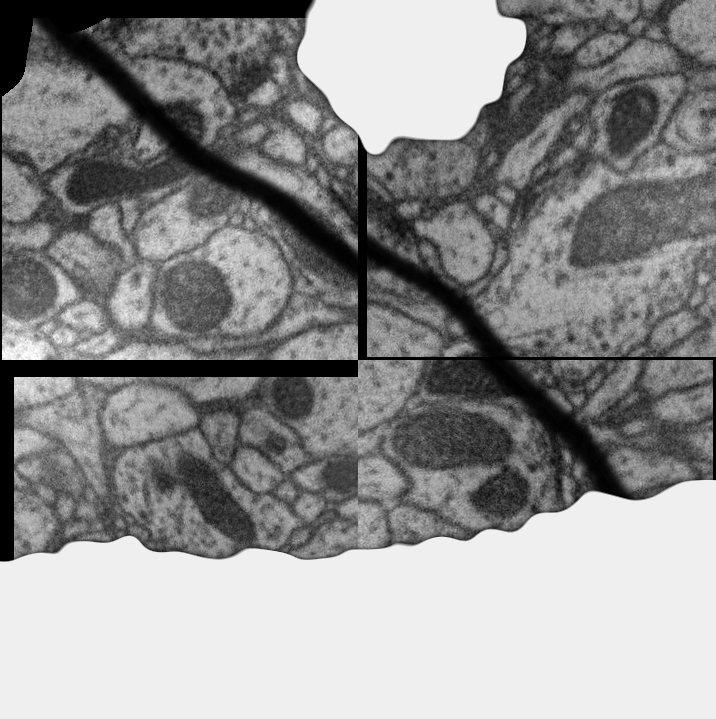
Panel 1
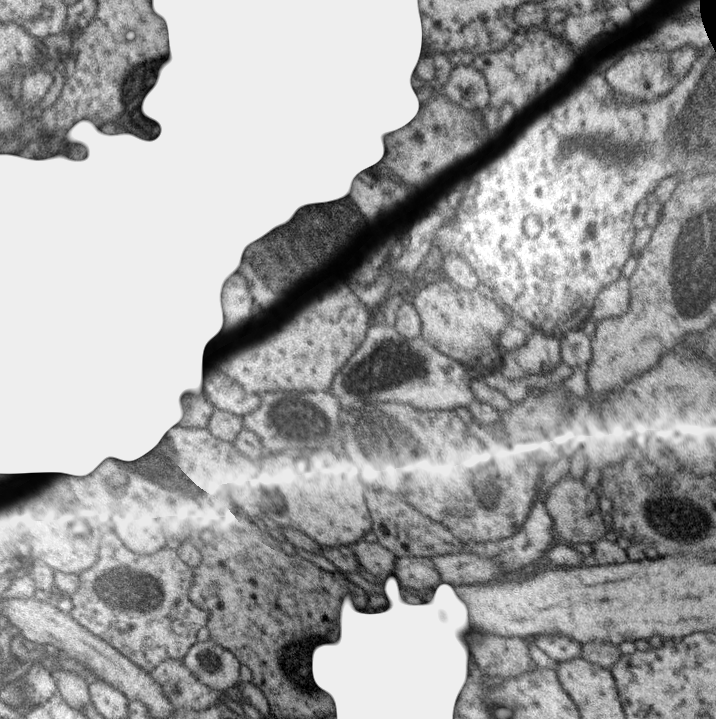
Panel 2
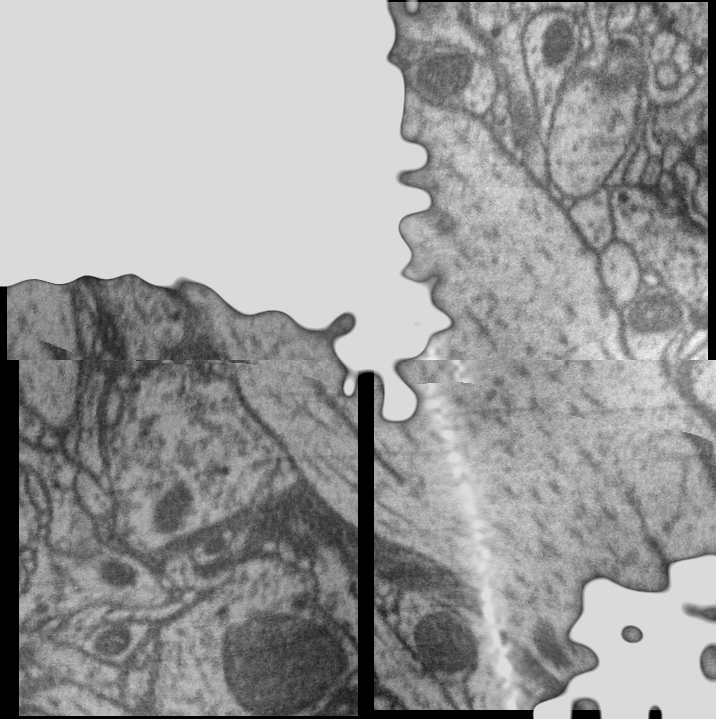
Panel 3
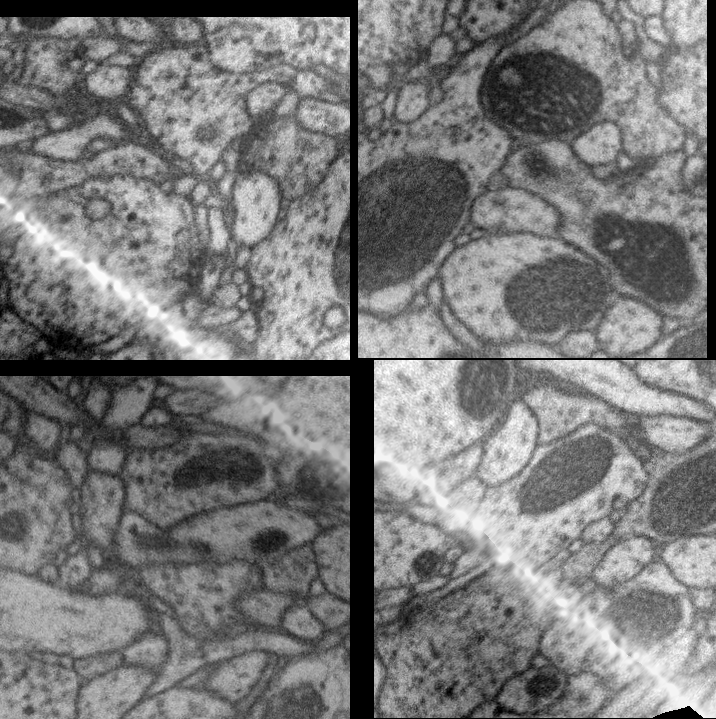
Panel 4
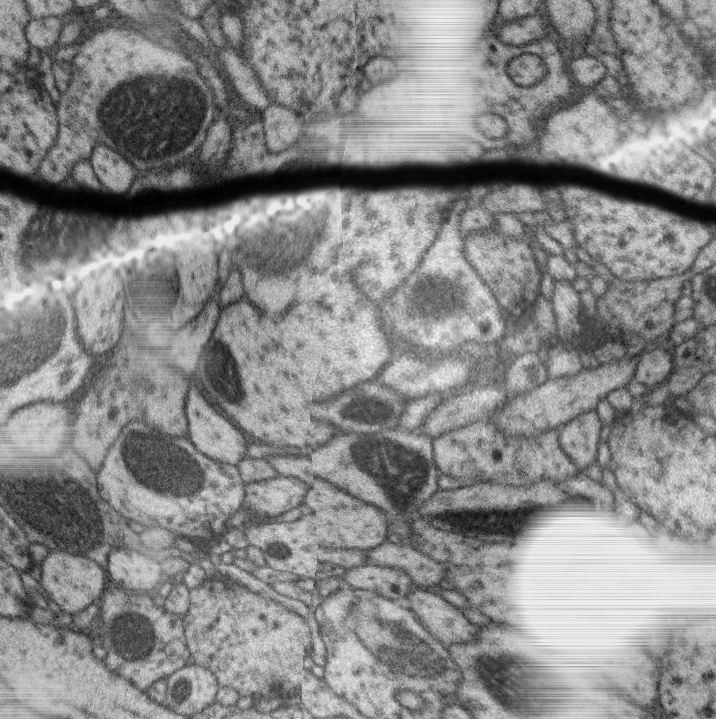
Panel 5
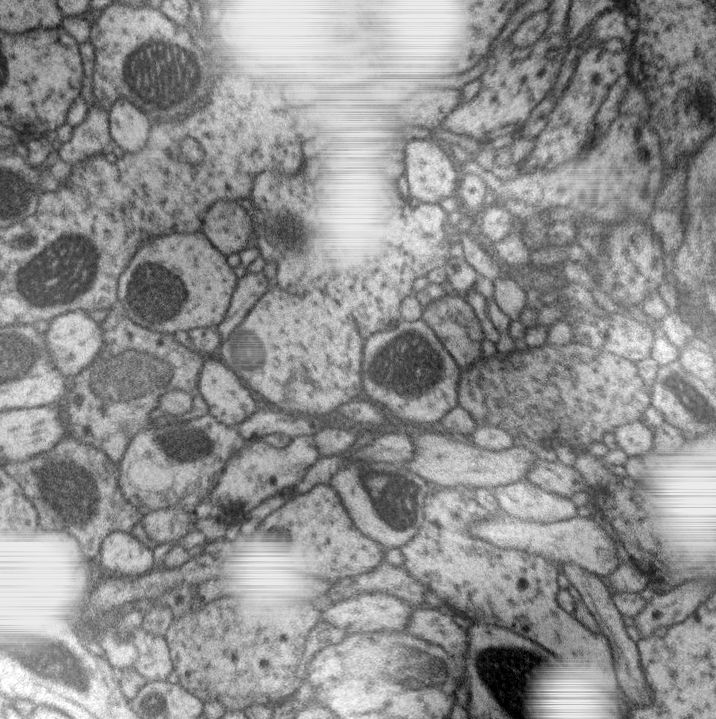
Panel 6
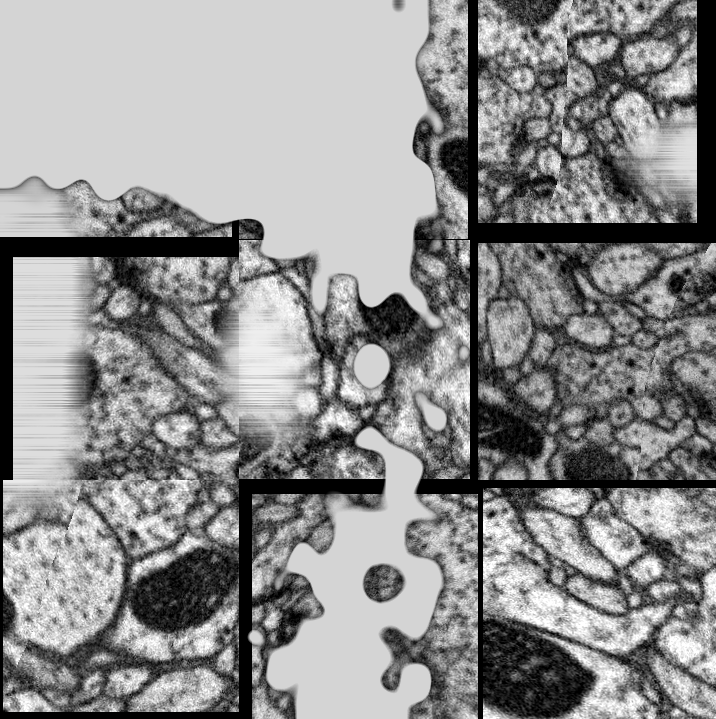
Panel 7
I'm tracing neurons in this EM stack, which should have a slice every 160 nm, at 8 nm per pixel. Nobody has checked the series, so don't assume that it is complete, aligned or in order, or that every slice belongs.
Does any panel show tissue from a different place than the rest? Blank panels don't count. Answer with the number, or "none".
3

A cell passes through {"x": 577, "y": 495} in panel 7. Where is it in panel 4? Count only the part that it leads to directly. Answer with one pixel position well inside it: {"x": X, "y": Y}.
{"x": 203, "y": 471}

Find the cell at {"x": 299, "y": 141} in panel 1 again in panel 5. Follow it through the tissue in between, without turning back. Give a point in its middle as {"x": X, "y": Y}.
{"x": 282, "y": 131}

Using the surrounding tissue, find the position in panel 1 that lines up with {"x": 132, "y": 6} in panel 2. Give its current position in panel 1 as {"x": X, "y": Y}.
{"x": 129, "y": 52}

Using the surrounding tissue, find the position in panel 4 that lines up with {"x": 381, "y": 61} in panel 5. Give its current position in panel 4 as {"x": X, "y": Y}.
{"x": 323, "y": 75}

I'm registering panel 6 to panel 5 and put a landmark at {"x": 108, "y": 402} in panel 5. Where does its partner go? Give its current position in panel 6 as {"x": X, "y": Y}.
{"x": 123, "y": 396}

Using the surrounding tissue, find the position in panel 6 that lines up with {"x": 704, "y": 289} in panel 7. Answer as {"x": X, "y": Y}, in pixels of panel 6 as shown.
{"x": 234, "y": 516}

